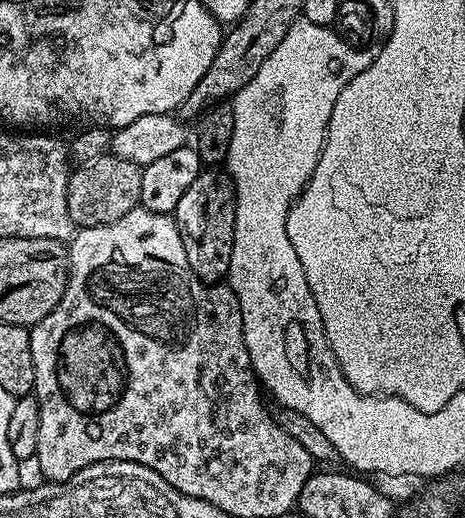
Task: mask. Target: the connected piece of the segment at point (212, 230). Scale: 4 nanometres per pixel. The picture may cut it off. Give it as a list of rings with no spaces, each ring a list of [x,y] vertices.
[[[203,169],[199,176],[185,189],[185,197],[177,201],[173,218],[179,224],[181,241],[185,245],[185,257],[189,260],[189,269],[197,273],[202,283],[218,283],[226,280],[229,269],[229,257],[233,257],[233,225],[235,224],[235,186],[230,175],[223,169]]]

